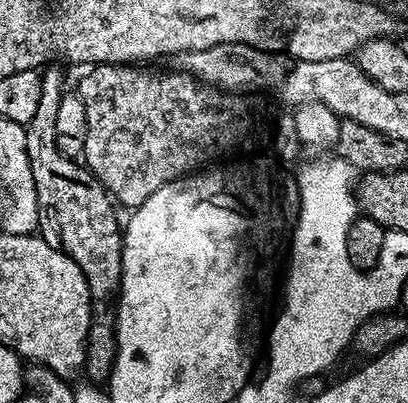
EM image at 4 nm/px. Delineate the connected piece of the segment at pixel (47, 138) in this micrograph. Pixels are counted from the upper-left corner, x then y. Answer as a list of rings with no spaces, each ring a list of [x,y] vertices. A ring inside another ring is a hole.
[[[48,67],[42,73],[41,99],[33,118],[25,125],[25,150],[29,150],[29,170],[33,170],[33,186],[37,186],[37,232],[45,242],[49,242],[49,246],[73,258],[73,262],[81,266],[81,274],[85,274],[91,299],[91,325],[87,335],[87,353],[82,371],[87,372],[86,379],[90,383],[103,386],[110,381],[117,358],[115,323],[119,317],[123,233],[121,220],[115,217],[116,205],[102,182],[88,172],[82,163],[66,156],[59,149],[57,110],[61,110],[65,89],[63,76],[55,68],[58,67]]]

